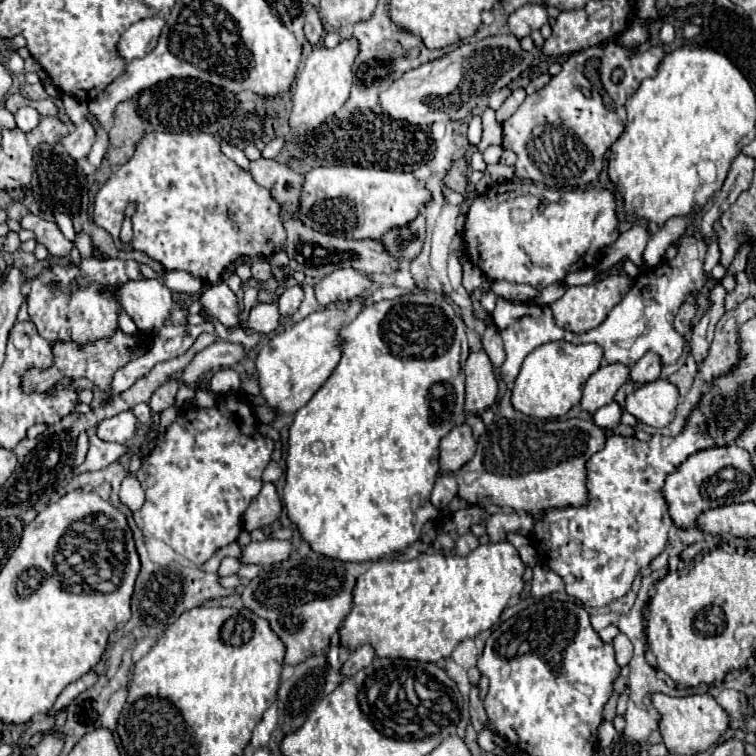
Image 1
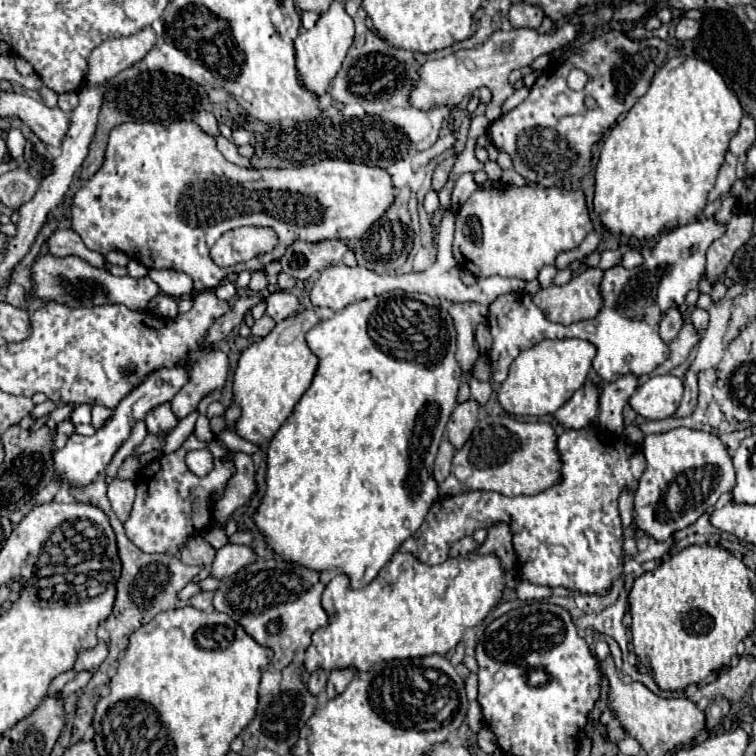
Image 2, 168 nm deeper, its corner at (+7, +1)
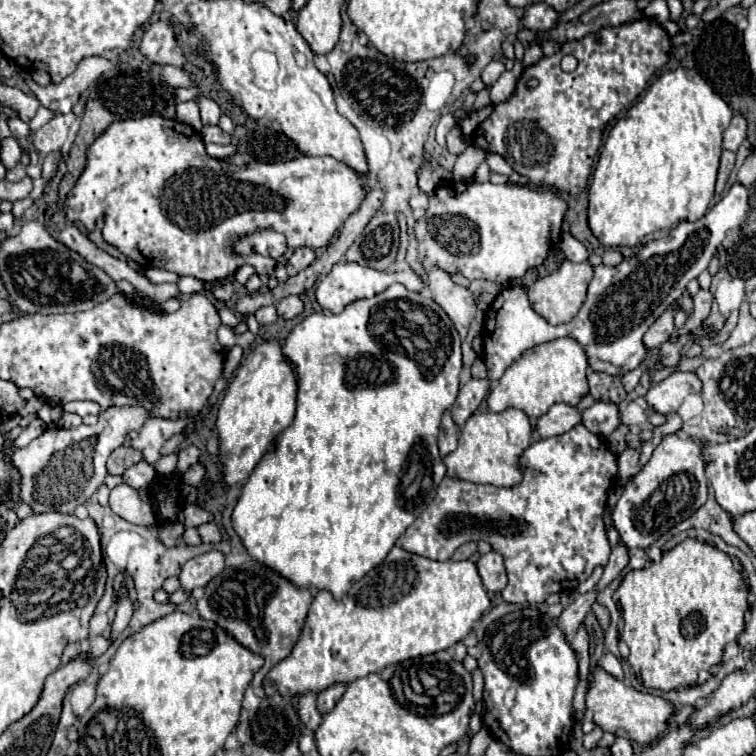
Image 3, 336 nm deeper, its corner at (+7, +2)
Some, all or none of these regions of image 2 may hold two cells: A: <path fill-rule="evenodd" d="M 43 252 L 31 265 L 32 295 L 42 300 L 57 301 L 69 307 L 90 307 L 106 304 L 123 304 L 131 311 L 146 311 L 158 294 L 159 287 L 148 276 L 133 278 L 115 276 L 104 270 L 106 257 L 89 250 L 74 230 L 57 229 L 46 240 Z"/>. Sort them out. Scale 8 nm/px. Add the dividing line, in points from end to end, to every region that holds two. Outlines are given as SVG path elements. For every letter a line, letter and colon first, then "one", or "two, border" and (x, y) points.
A: two, border (45, 252), (59, 257), (75, 255), (86, 260), (92, 266), (103, 268)

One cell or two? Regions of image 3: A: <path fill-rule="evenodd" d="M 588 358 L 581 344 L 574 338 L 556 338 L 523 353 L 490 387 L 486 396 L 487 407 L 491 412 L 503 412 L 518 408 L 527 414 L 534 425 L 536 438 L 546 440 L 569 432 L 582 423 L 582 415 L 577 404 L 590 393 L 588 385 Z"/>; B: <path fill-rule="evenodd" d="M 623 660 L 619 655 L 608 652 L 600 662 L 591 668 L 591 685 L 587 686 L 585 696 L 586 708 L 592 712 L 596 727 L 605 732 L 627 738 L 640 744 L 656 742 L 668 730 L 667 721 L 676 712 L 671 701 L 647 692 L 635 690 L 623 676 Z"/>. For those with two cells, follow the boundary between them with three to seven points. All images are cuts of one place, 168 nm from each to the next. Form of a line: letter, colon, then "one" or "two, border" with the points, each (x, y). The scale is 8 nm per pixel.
A: two, border (576, 407), (563, 402), (555, 403), (533, 424)
B: two, border (597, 664), (616, 679), (625, 680)

